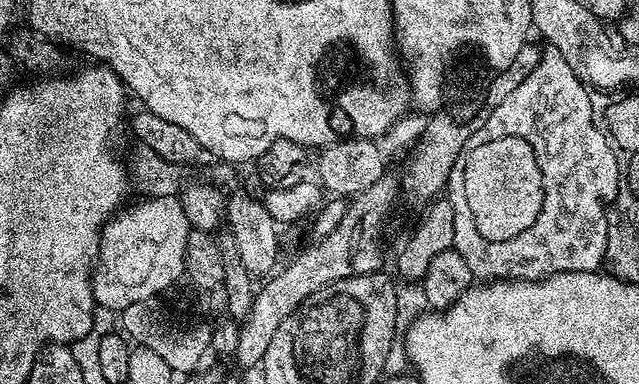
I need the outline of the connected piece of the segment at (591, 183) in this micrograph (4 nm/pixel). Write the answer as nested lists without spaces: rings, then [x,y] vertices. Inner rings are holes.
[[[546,47],[541,61],[515,86],[515,90],[494,110],[493,116],[481,128],[481,140],[495,142],[495,138],[507,136],[529,147],[528,159],[541,166],[541,200],[533,224],[517,238],[491,238],[487,242],[475,240],[473,246],[456,247],[456,252],[467,262],[474,277],[481,282],[494,280],[546,280],[560,272],[596,272],[606,263],[608,240],[608,209],[617,199],[623,184],[623,168],[617,164],[619,152],[608,135],[593,121],[593,100],[590,89],[567,66],[567,58],[559,50]],[[565,200],[573,200],[577,212],[565,212]]]

